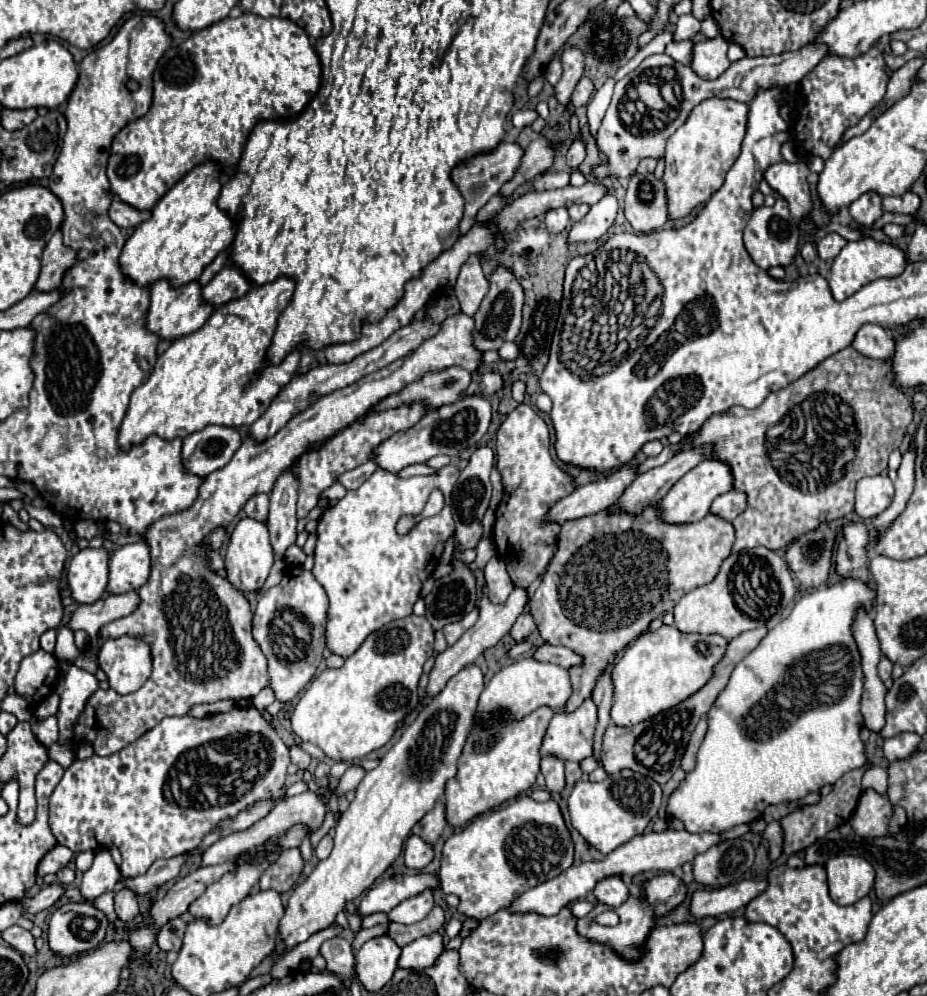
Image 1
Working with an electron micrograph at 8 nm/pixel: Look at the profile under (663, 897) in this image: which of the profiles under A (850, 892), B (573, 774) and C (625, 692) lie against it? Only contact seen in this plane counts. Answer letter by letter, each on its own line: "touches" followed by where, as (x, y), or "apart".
A: apart
B: apart
C: apart

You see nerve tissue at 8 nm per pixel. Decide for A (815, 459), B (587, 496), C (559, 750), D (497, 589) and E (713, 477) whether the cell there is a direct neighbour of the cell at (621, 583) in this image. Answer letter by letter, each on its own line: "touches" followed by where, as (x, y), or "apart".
A: touches (734, 532)
B: touches (585, 516)
C: touches (577, 707)
D: apart
E: touches (678, 524)

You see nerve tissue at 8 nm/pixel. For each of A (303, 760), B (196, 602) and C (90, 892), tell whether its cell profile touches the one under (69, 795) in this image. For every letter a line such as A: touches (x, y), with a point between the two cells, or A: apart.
A: touches (289, 755)
B: touches (140, 736)
C: touches (103, 849)

